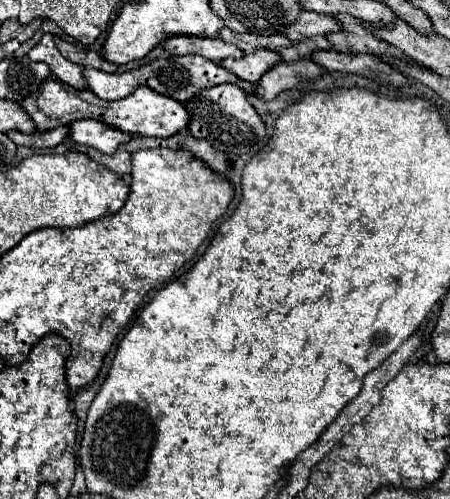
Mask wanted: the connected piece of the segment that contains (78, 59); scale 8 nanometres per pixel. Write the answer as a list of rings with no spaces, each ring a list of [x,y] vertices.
[[[55,37],[55,45],[59,47],[61,55],[77,65],[83,65],[83,67],[93,67],[93,69],[99,69],[99,71],[107,71],[107,73],[115,73],[119,67],[111,61],[107,61],[101,53],[97,51],[89,51],[89,49],[83,49],[79,45],[73,45],[69,41],[63,41],[59,37]]]

